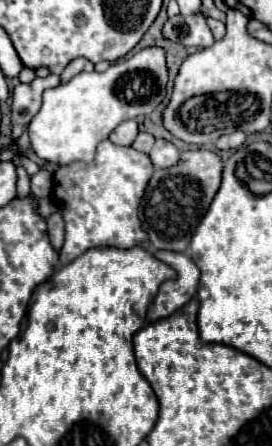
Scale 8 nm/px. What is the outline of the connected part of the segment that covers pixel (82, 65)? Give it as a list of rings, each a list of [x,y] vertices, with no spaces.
[[[77,58],[77,60],[73,60],[65,70],[63,70],[63,74],[61,74],[61,84],[67,84],[67,80],[71,80],[75,74],[79,74],[79,72],[93,72],[93,64],[89,62],[89,60],[85,60],[85,58]]]

